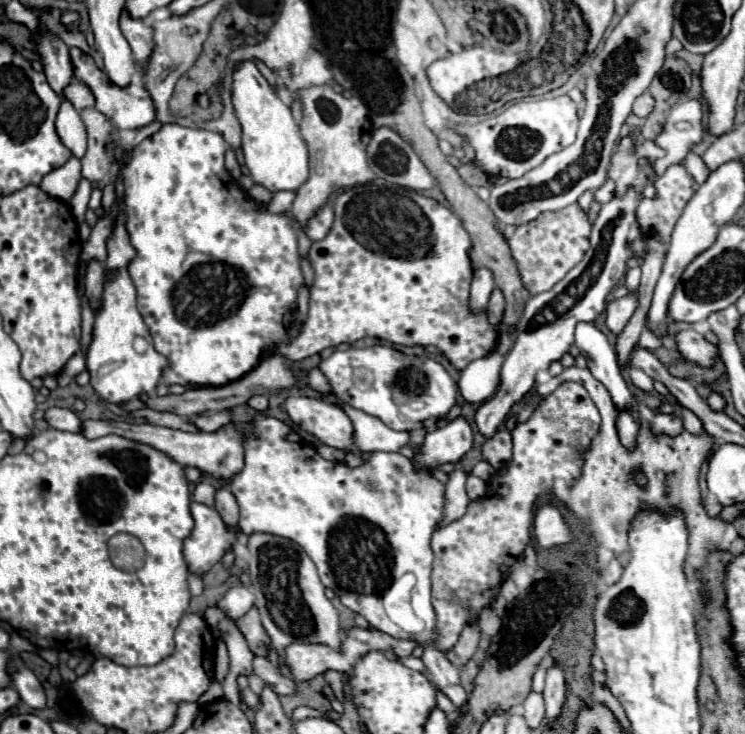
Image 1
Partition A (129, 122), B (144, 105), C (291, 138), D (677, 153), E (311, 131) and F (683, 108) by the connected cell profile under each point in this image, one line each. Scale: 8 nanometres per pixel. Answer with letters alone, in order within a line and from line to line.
A B
C
D F
E

